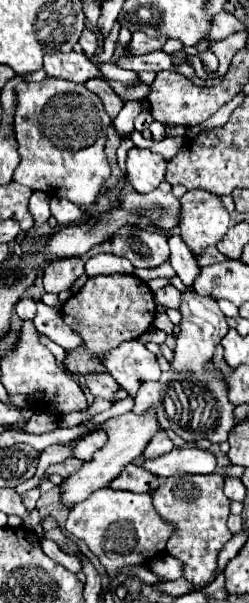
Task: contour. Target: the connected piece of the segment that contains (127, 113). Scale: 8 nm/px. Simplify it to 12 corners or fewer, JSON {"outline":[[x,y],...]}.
{"outline":[[128,101],[112,121],[118,137],[134,131],[134,119],[142,107]]}

